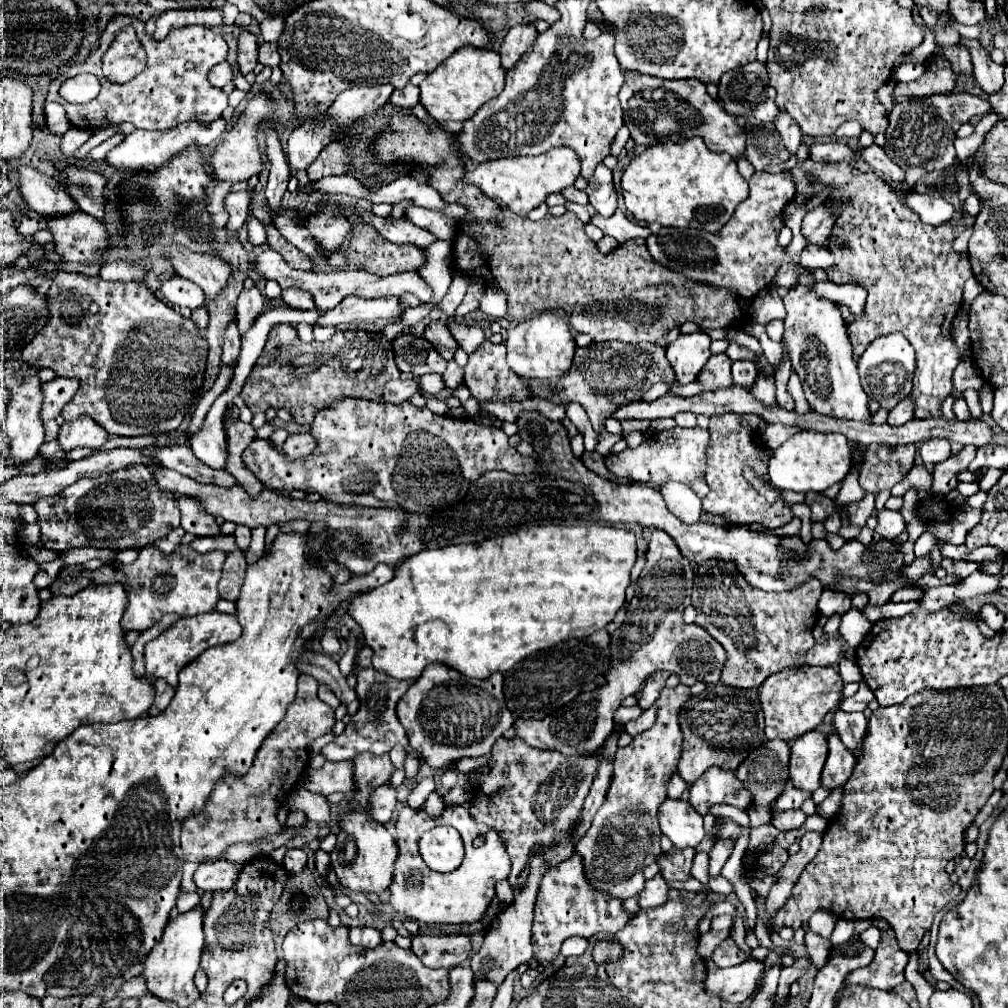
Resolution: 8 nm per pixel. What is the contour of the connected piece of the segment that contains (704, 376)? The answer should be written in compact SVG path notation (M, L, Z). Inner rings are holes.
M718 354L718 356L710 356L708 364L702 368L698 382L702 382L704 390L718 390L718 388L726 388L732 384L732 374L730 374L730 366L732 360L726 354Z

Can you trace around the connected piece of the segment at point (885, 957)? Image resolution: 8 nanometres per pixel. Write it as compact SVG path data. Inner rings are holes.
M888 930L880 938L874 960L864 968L848 972L844 984L872 986L878 990L894 990L898 984L906 980L904 978L906 964L908 964L908 954L898 948L894 932Z

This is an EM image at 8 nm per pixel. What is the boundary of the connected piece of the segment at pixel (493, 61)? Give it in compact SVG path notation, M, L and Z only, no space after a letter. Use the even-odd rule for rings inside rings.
M464 46L456 50L448 60L444 60L440 68L436 68L426 76L426 80L420 84L420 104L440 124L448 120L466 122L476 114L476 110L482 104L486 104L488 100L496 98L502 92L504 76L506 76L506 70L500 64L498 52Z

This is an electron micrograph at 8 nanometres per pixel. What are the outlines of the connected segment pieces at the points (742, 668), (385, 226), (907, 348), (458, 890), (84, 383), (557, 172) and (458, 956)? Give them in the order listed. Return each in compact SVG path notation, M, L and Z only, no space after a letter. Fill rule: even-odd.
M708 560L700 564L692 604L698 612L696 624L704 626L728 652L728 664L722 682L734 688L758 688L772 672L780 668L806 668L806 654L814 648L812 628L818 622L818 598L824 586L810 580L796 590L764 592L752 588L734 564Z
M352 209L351 212L360 215L366 222L372 223L383 237L393 243L414 244L418 248L424 248L436 240L432 232L412 224L408 218L396 220L391 216L380 217L366 210Z
M902 334L878 336L858 360L858 374L864 392L870 400L878 400L882 408L894 408L912 390L912 376L916 366L916 352Z
M408 806L402 808L396 822L396 844L398 860L390 884L390 906L396 912L424 924L472 924L482 920L482 916L494 900L494 886L506 880L510 874L510 860L500 834L494 828L476 822L464 806L446 806L440 816L430 816L424 810L412 810ZM434 826L452 826L462 836L466 854L462 864L454 872L434 872L420 858L418 838ZM478 832L486 836L486 842L480 848L474 848L472 834Z
M60 270L52 278L52 284L46 292L46 302L48 302L48 308L50 308L48 324L44 324L44 328L32 338L32 342L26 344L26 348L22 350L22 360L36 366L36 368L52 368L58 376L66 376L66 378L78 376L80 378L80 390L76 392L76 396L62 410L64 420L72 420L72 418L78 418L78 416L86 414L86 416L92 416L108 434L116 434L116 436L162 434L162 432L172 432L182 424L186 412L196 402L198 390L202 388L204 368L206 368L206 354L208 354L208 342L204 338L200 338L200 330L198 330L198 326L192 318L184 318L178 310L174 310L174 308L166 306L164 302L160 302L142 282L106 282L98 276L86 276L86 274L80 274L80 272L64 272L64 270ZM92 302L96 302L100 306L98 314L92 314L88 310Z
M552 148L542 156L516 156L500 158L480 164L476 170L466 172L466 182L476 184L486 196L496 200L500 206L512 210L514 214L526 216L530 210L538 208L552 192L562 192L574 186L580 176L580 158L572 148Z
M468 934L414 936L412 952L428 968L454 968L470 958L472 940Z

